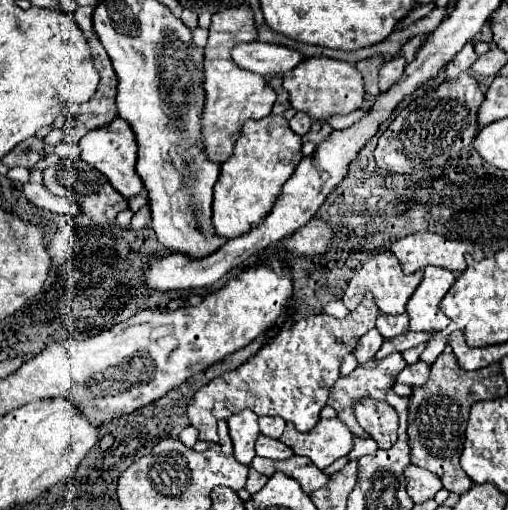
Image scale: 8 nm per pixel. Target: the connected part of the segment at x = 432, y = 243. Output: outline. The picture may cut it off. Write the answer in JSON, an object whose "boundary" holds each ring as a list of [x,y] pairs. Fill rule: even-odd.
{"boundary":[[[426,231],[398,239],[392,245],[392,253],[398,257],[406,275],[422,271],[426,265],[446,267],[450,271],[464,271],[466,253],[470,253],[476,261],[484,257],[482,249],[474,247],[472,243],[462,243],[460,239],[446,239],[442,235]]]}

